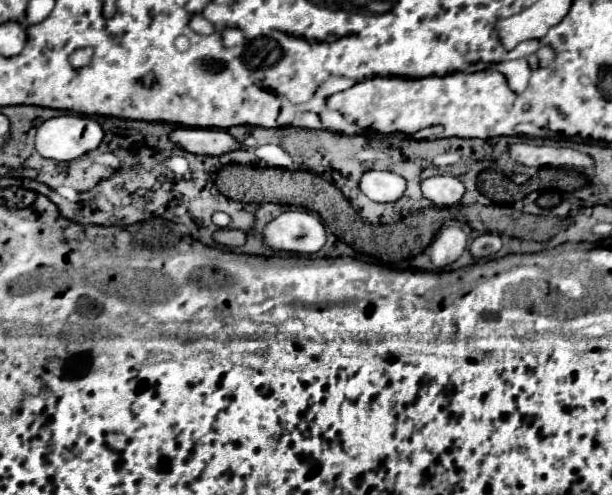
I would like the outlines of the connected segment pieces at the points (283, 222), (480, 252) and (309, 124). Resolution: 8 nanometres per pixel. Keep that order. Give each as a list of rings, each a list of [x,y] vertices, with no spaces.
[[[283,212],[265,226],[265,246],[277,252],[315,254],[325,244],[325,226],[315,212]]]
[[[481,234],[469,244],[473,258],[489,258],[501,250],[501,238],[497,234]]]
[[[303,112],[303,114],[299,114],[299,116],[294,119],[293,126],[315,130],[315,128],[320,129],[320,122],[321,120],[319,120],[317,114],[313,114],[313,112]]]

